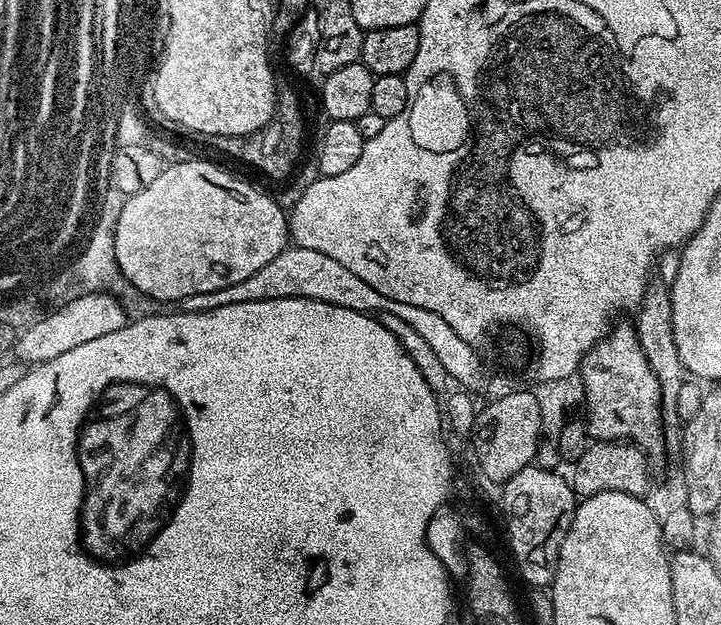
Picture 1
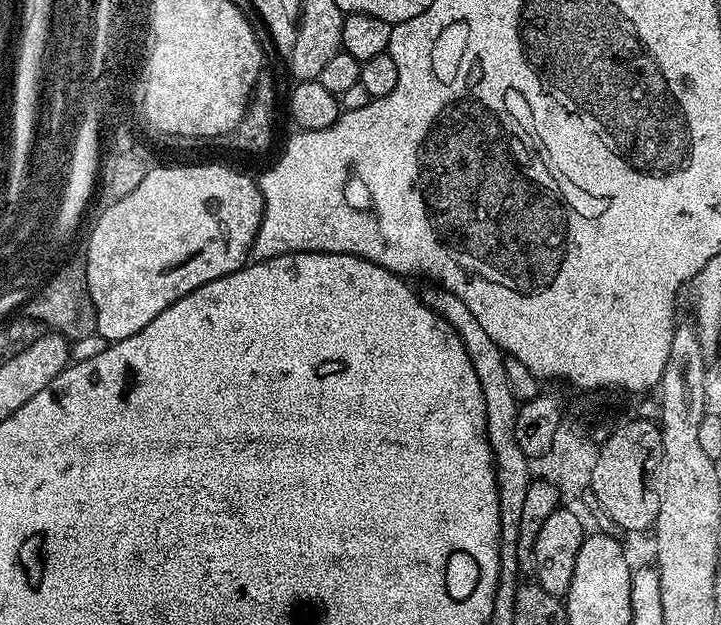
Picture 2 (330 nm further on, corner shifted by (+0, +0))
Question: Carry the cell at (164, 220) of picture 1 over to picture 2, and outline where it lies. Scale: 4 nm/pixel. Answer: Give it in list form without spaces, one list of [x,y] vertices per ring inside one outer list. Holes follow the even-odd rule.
[[[224,164],[152,166],[126,198],[111,201],[93,223],[86,250],[86,282],[96,311],[96,336],[115,342],[138,334],[178,298],[206,282],[214,282],[249,263],[252,243],[260,229],[264,199],[260,185],[244,172]]]

